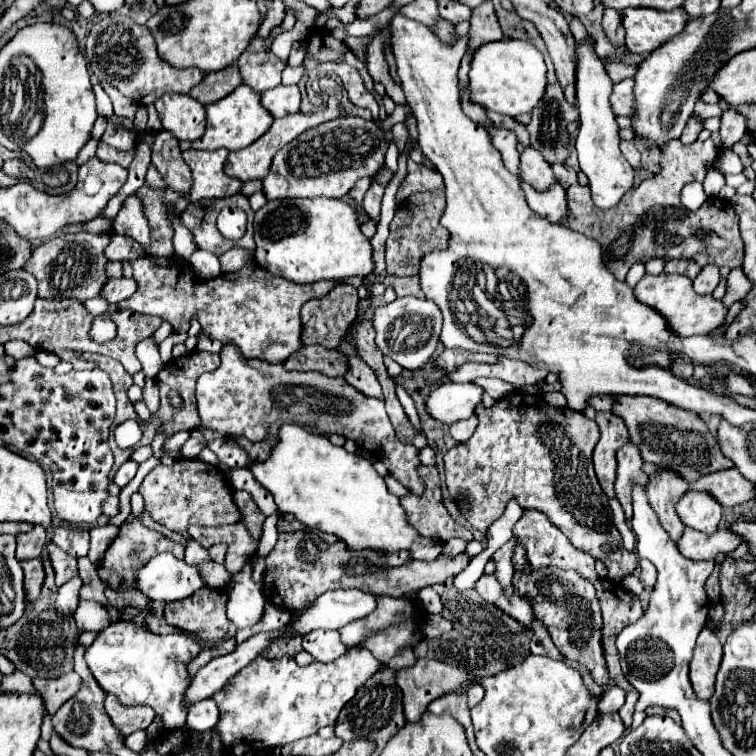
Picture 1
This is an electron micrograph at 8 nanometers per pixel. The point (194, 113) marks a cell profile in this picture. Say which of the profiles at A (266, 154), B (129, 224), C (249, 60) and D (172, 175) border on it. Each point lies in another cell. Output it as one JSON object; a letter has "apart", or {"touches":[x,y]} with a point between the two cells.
{"A":"apart","B":"apart","C":"apart","D":{"touches":[172,133]}}

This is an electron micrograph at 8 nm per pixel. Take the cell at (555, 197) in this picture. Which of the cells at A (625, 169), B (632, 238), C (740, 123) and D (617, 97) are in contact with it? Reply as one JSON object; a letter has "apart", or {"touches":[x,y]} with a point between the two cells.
{"A":"apart","B":{"touches":[566,206]},"C":"apart","D":"apart"}

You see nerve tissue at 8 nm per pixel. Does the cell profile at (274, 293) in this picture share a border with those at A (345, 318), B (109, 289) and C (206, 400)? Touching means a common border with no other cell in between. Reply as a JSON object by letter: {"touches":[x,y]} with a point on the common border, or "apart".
{"A":{"touches":[301,308]},"B":{"touches":[132,293]},"C":{"touches":[251,358]}}

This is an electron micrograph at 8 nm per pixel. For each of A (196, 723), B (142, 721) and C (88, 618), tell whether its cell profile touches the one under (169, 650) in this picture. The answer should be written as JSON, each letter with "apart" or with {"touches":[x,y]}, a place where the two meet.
{"A":{"touches":[186,715]},"B":{"touches":[133,705]},"C":{"touches":[107,626]}}

